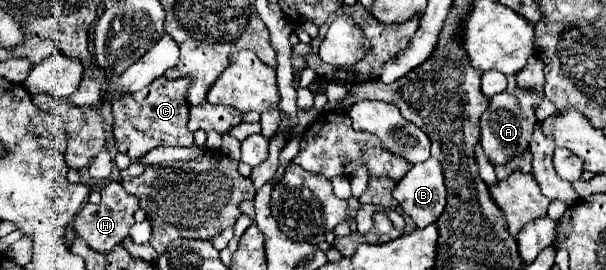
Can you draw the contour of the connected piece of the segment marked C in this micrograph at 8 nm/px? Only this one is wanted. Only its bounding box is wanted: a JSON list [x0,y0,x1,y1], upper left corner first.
[105,78,193,162]

